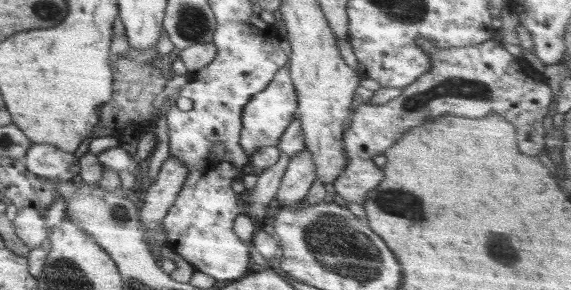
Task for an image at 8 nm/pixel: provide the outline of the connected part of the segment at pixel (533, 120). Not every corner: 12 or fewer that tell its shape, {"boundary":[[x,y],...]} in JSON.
{"boundary":[[495,39],[437,49],[383,104],[357,106],[337,195],[363,204],[373,158],[443,115],[499,115],[519,149],[547,152],[554,94]]}

